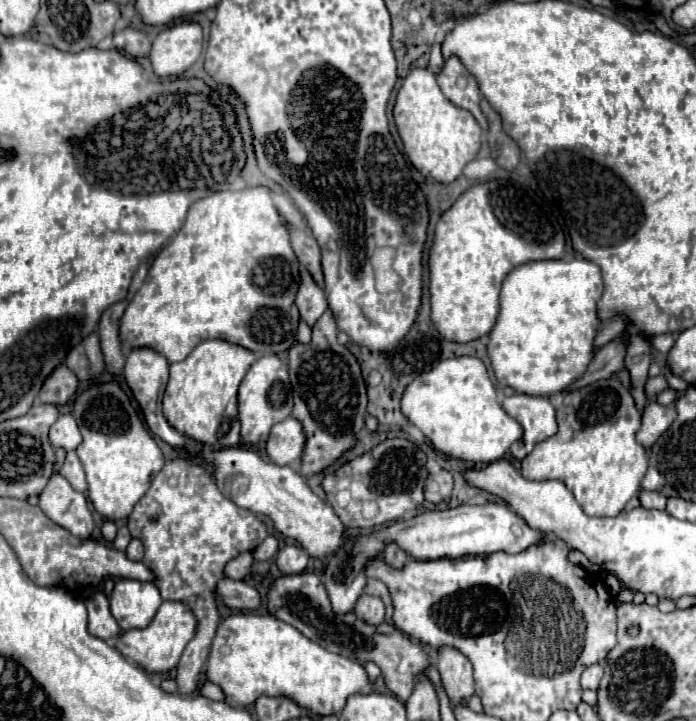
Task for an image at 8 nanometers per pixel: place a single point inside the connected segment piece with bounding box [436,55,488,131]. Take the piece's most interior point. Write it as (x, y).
(457, 84)

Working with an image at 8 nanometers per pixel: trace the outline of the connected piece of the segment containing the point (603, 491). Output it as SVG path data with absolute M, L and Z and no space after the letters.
M604 379L564 393L556 409L558 433L538 443L522 461L526 479L558 479L582 505L586 515L616 517L626 503L640 491L648 469L648 453L636 443L640 411L630 391L618 379Z

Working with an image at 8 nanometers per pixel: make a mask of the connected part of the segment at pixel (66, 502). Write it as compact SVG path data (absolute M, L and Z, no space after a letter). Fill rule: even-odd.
M52 475L40 493L40 501L48 519L60 527L66 527L74 537L92 537L94 519L88 509L88 501L80 491L72 489L72 485L62 475Z

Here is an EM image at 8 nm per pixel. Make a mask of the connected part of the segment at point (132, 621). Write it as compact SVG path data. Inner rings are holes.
M134 579L118 581L110 595L110 611L122 631L148 627L160 603L162 597L154 583L142 583Z

